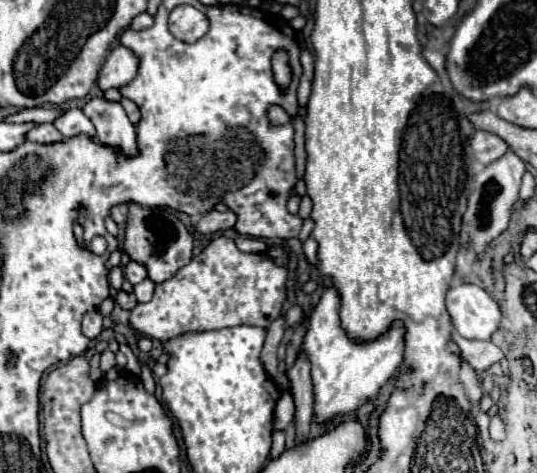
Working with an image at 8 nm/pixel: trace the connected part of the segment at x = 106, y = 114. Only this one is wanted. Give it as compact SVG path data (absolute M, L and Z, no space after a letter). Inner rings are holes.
M94 97L84 105L84 115L94 123L98 131L96 141L100 145L110 145L126 157L138 155L136 129L120 103Z

